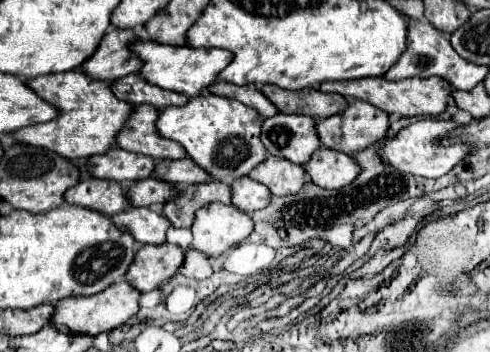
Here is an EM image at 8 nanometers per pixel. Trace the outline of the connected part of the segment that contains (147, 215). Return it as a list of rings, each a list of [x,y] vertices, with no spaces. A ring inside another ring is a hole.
[[[151,208],[123,210],[121,214],[115,214],[111,220],[115,226],[129,230],[133,238],[137,238],[137,242],[141,244],[163,244],[165,232],[171,226],[171,222],[165,220],[161,212],[155,212]]]

